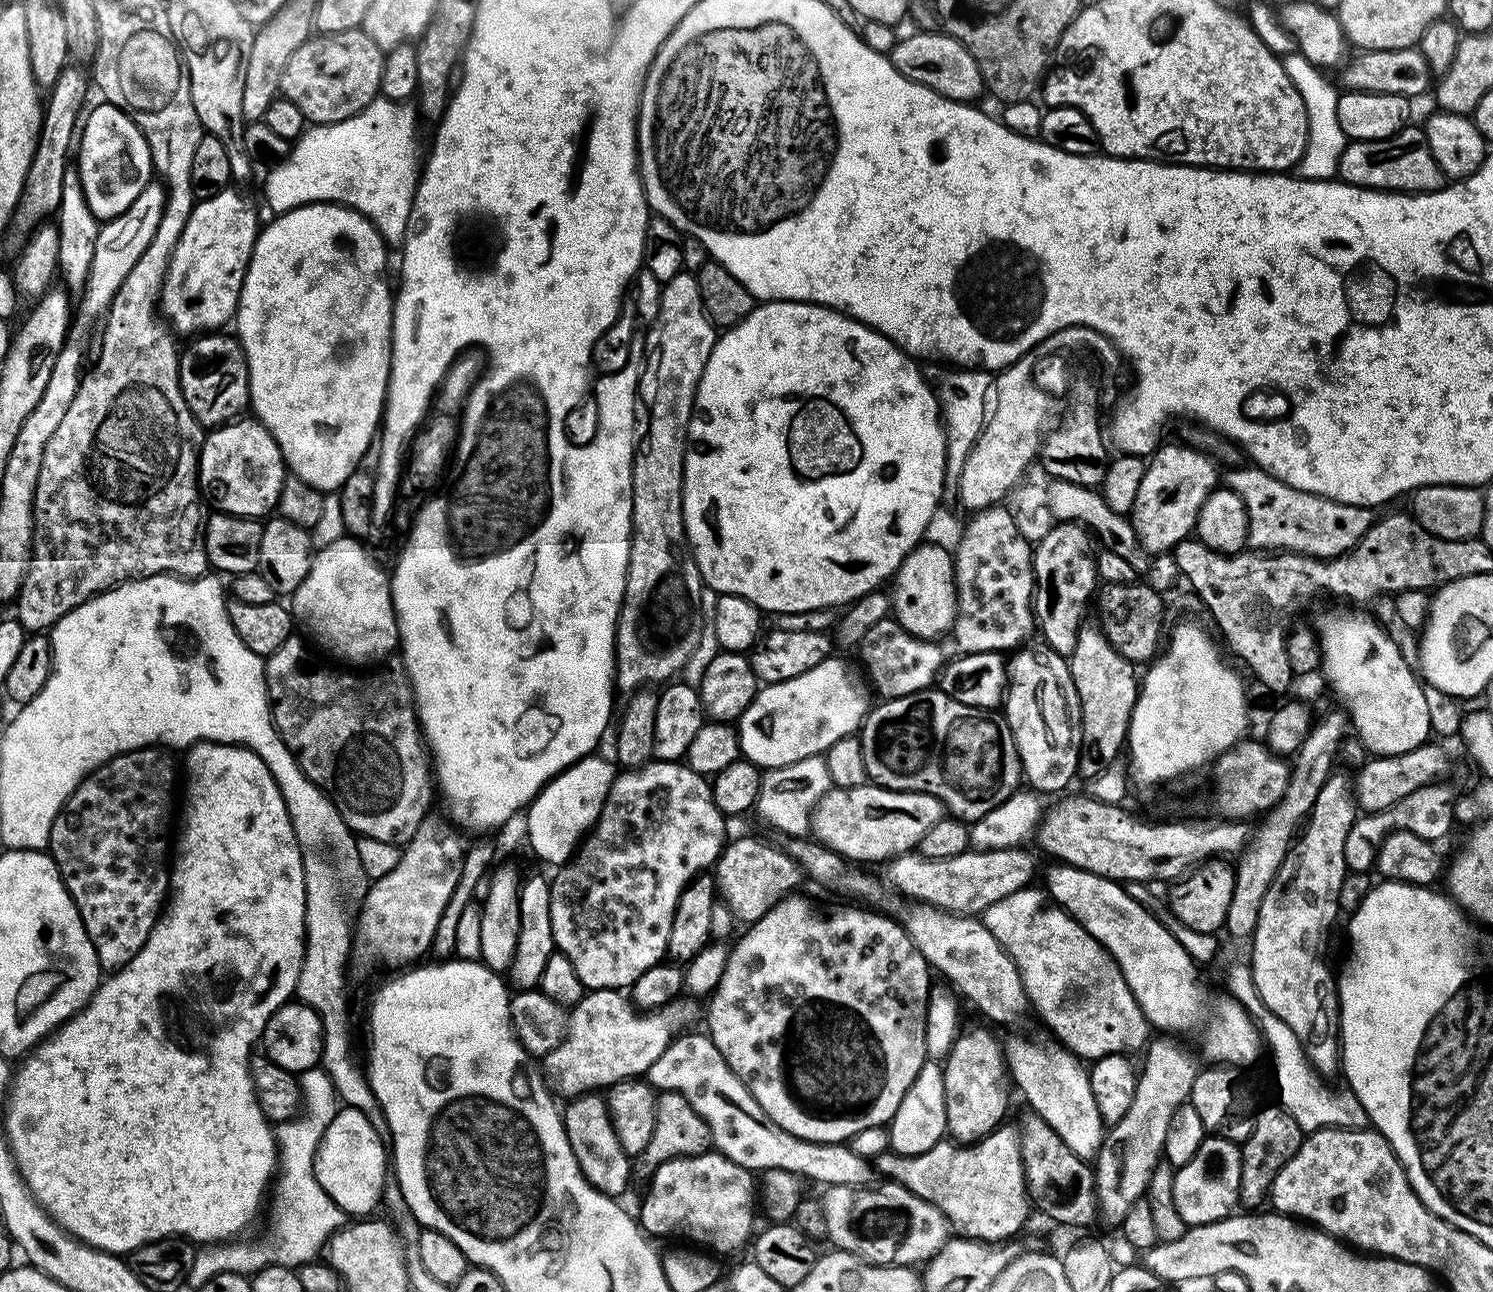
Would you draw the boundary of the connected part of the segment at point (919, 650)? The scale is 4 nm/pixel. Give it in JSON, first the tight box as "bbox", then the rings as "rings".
{"bbox":[858,618,946,700],"rings":[[[887,618],[875,622],[866,630],[865,636],[859,642],[858,653],[860,652],[860,660],[865,668],[863,671],[875,695],[877,692],[880,698],[893,700],[933,687],[946,661],[945,655],[936,652],[936,646],[935,643],[918,640],[910,635],[895,618]]]}

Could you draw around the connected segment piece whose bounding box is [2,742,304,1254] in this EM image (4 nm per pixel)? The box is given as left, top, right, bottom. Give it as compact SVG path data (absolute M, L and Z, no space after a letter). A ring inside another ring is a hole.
M201 742L191 745L187 749L186 755L188 757L184 760L184 768L188 771L188 785L184 788L184 829L181 830L180 837L177 840L175 837L174 840L174 855L170 860L170 899L167 901L166 907L161 911L159 920L150 930L142 950L138 950L135 958L125 968L113 971L109 975L112 977L109 980L107 977L101 983L95 994L90 998L90 1002L77 1016L71 1016L51 1036L45 1036L42 1042L37 1043L36 1047L19 1061L19 1064L21 1063L20 1068L18 1064L12 1078L12 1086L8 1089L6 1097L8 1109L4 1112L2 1132L8 1138L8 1146L12 1149L12 1155L16 1157L17 1169L23 1176L24 1181L27 1182L29 1190L32 1191L32 1197L48 1211L48 1215L65 1232L75 1236L83 1244L88 1244L103 1252L131 1254L137 1248L153 1244L157 1240L163 1240L164 1237L181 1237L200 1246L231 1241L233 1238L239 1237L241 1235L239 1232L259 1214L260 1203L264 1200L264 1191L266 1193L269 1191L274 1180L274 1173L278 1168L276 1133L273 1125L262 1114L262 1106L258 1106L256 1101L256 1087L252 1085L252 1076L249 1072L249 1057L254 1052L252 1047L255 1044L257 1047L258 1041L263 1037L266 1022L270 1022L270 1018L283 1004L287 1004L293 999L298 974L302 970L302 962L304 961L304 856L300 845L296 842L296 832L292 829L292 823L286 810L286 802L266 766L266 762L262 762L262 758L258 758L258 754L254 754L249 748L241 748L239 744Z

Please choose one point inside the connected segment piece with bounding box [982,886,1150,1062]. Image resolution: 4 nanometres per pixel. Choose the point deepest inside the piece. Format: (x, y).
(1077, 988)

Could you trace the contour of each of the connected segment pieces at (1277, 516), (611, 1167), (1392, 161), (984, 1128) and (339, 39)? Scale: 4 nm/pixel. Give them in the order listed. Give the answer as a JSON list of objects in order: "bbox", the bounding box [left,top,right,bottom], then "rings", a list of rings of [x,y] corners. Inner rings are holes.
[{"bbox":[1223,466,1374,561],"rings":[[[1244,466],[1242,470],[1232,470],[1227,475],[1223,475],[1223,483],[1227,489],[1234,491],[1237,496],[1243,500],[1245,504],[1246,514],[1246,540],[1243,551],[1250,552],[1259,556],[1297,556],[1303,557],[1307,560],[1318,560],[1318,561],[1332,561],[1339,560],[1341,558],[1347,557],[1349,554],[1353,553],[1357,549],[1358,544],[1362,542],[1362,538],[1366,536],[1366,532],[1370,530],[1372,524],[1374,523],[1374,515],[1372,516],[1371,509],[1364,507],[1363,505],[1356,504],[1344,504],[1338,503],[1336,500],[1324,499],[1318,495],[1312,495],[1306,491],[1300,491],[1296,487],[1290,486],[1284,480],[1278,479],[1276,476],[1270,475],[1268,472],[1264,472],[1255,466]]]},{"bbox":[562,1094,632,1198],"rings":[[[585,1094],[575,1097],[569,1104],[572,1105],[568,1109],[563,1109],[562,1119],[582,1174],[604,1196],[620,1198],[628,1188],[628,1175],[632,1168],[628,1165],[631,1164],[630,1157],[624,1153],[618,1142],[618,1134],[614,1134],[605,1097],[600,1094]]]},{"bbox":[1339,130,1446,196],"rings":[[[1401,130],[1395,136],[1387,136],[1385,140],[1367,140],[1365,144],[1349,147],[1340,159],[1339,183],[1359,192],[1377,192],[1379,196],[1439,196],[1445,191],[1446,181],[1442,170],[1438,170],[1438,162],[1434,162],[1428,136],[1408,131]]]},{"bbox":[942,1028,1008,1146],"rings":[[[976,1028],[973,1032],[961,1031],[957,1035],[956,1041],[952,1043],[952,1049],[948,1051],[948,1055],[942,1064],[944,1070],[944,1097],[946,1098],[946,1122],[948,1123],[947,1135],[953,1141],[959,1142],[961,1145],[967,1146],[974,1144],[978,1140],[983,1140],[985,1136],[989,1136],[996,1128],[1001,1127],[1005,1123],[1004,1115],[1008,1112],[1008,1094],[1004,1086],[1004,1076],[1006,1080],[1006,1052],[1000,1049],[1000,1044],[987,1032],[984,1028]]]},{"bbox":[274,30,381,128],"rings":[[[326,30],[321,34],[305,40],[285,62],[274,96],[281,105],[297,108],[309,125],[331,128],[357,116],[377,95],[381,53],[359,30]]]}]

